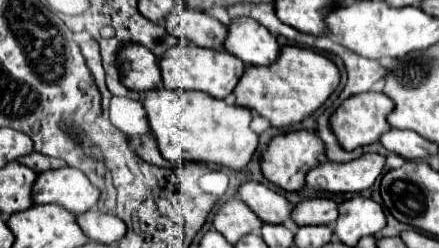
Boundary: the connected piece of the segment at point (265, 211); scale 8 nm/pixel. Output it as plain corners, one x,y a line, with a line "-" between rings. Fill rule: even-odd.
248,181
240,187
240,199
264,221
264,223
286,223
292,217
292,203
280,193
264,187
262,183

